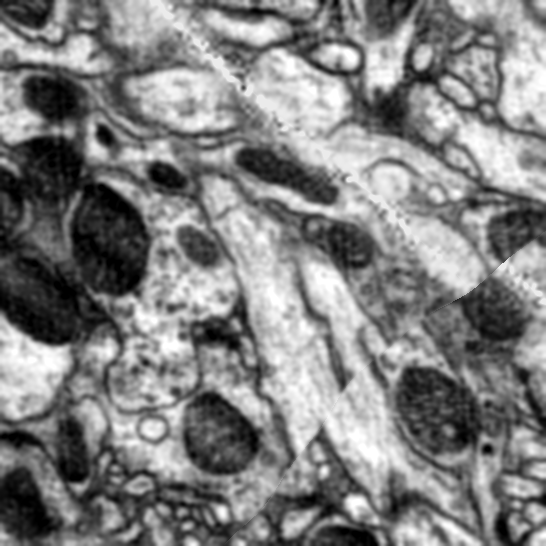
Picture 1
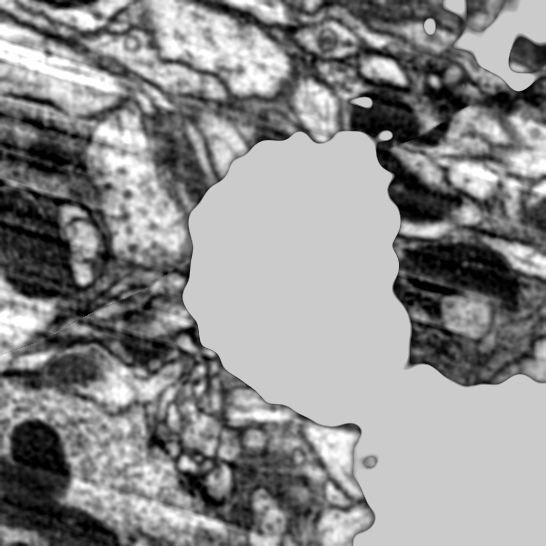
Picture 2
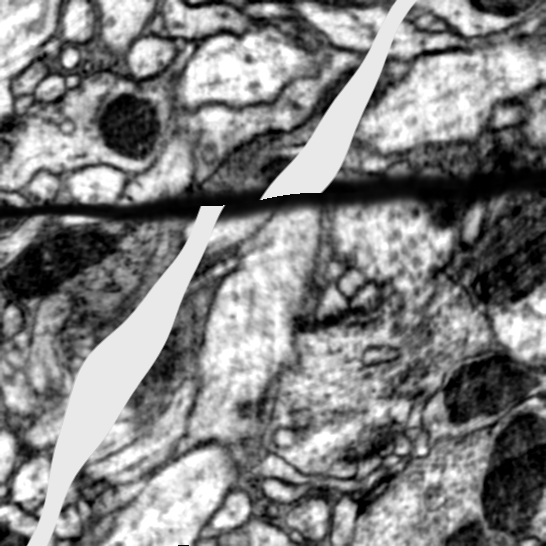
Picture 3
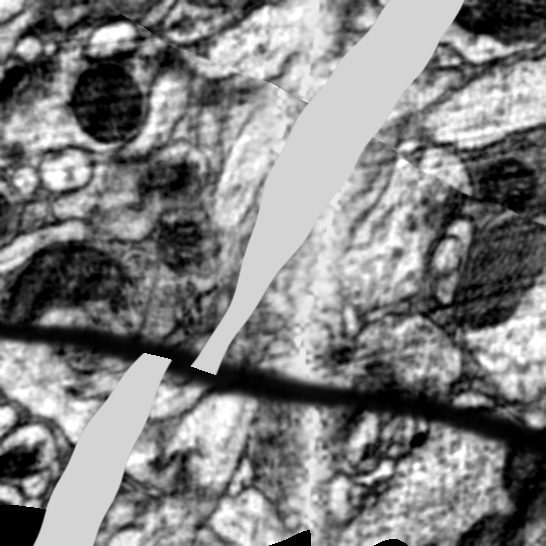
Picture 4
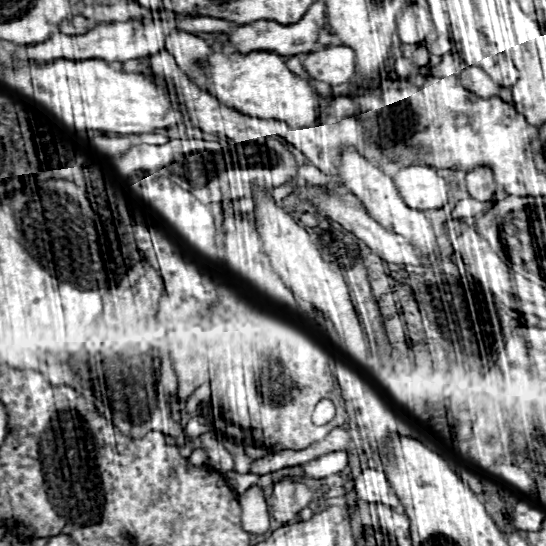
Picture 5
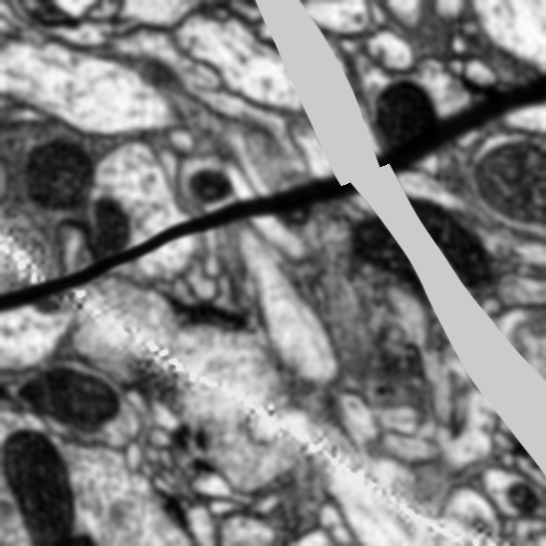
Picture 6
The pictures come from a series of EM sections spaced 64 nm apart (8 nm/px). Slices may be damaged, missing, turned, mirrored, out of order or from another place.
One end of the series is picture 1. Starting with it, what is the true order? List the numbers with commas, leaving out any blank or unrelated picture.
1, 5, 3, 6, 4, 2

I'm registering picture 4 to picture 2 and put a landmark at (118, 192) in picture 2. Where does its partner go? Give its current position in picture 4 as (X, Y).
(418, 212)

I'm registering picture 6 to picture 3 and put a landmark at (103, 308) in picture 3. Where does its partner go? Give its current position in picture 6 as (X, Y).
(396, 350)

